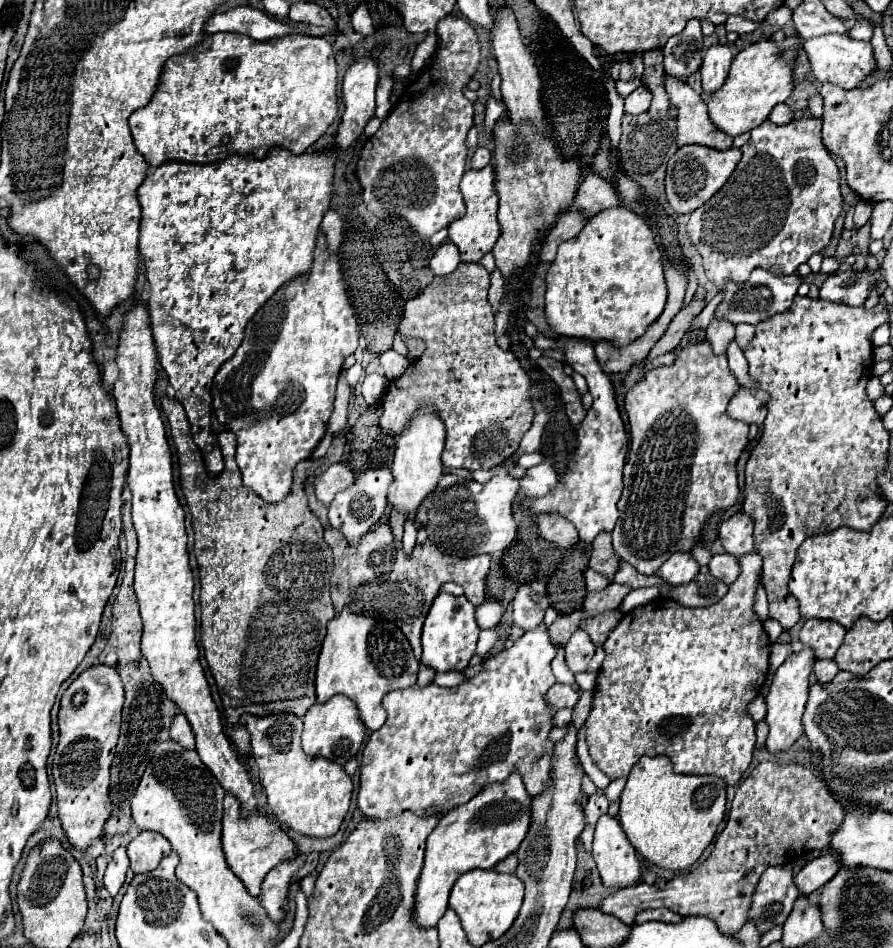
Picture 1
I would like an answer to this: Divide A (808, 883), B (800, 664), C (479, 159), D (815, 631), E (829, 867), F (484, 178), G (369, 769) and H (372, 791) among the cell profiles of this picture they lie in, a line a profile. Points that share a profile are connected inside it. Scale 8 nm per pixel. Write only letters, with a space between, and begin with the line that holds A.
A E
B
C
D
F
G H

